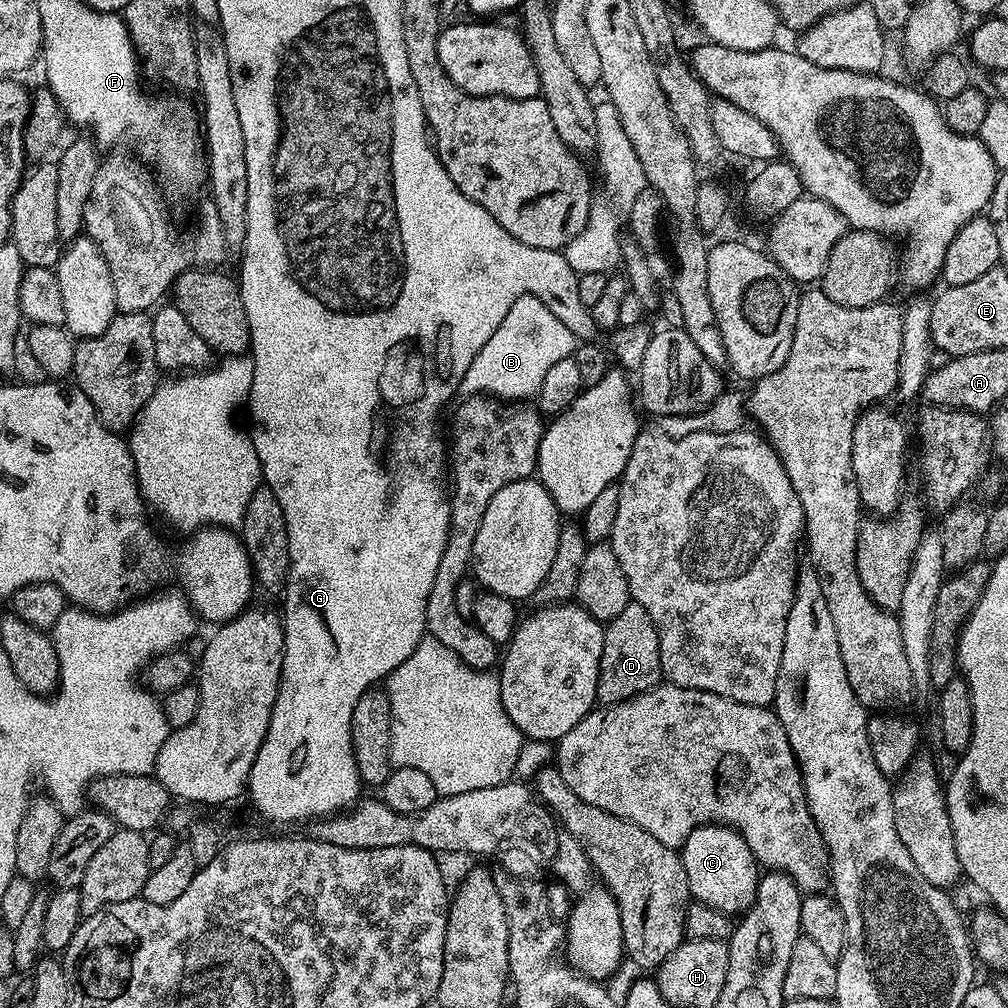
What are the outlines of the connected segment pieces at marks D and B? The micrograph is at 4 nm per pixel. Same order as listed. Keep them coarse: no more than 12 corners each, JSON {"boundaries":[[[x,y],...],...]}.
{"boundaries":[[[629,602],[604,624],[597,701],[661,683],[658,630]],[[518,298],[460,383],[465,397],[539,393],[577,343],[541,300]]]}

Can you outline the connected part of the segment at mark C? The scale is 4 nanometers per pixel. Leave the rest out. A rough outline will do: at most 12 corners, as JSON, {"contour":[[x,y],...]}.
{"contour":[[701,824],[679,854],[695,903],[747,912],[762,868],[726,824]]}

